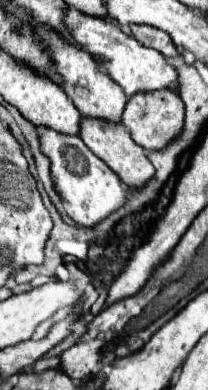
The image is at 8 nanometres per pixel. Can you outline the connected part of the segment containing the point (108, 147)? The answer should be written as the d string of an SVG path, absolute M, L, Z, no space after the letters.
M83 117L81 121L81 133L79 137L83 139L83 143L99 157L103 159L109 169L113 173L117 173L117 177L121 179L121 183L125 183L129 189L141 189L145 187L145 181L149 181L155 173L151 161L145 157L145 149L141 149L139 145L135 145L135 141L131 139L129 131L123 125L107 125L99 119L87 119Z

